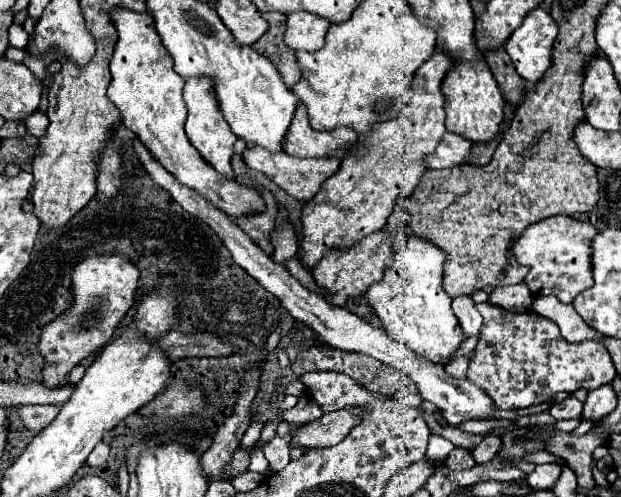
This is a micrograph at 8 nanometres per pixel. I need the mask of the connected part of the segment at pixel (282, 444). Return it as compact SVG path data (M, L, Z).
M274 437L270 443L262 445L262 451L270 465L270 475L282 471L290 463L290 437Z

